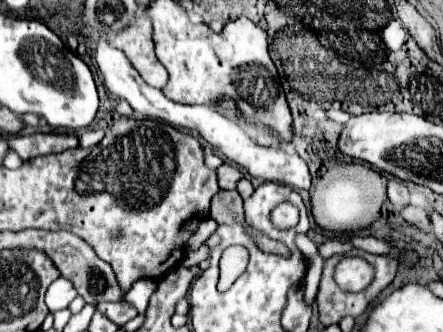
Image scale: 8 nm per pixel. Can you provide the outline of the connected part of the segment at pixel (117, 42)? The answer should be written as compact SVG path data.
M139 18L135 24L129 24L123 30L115 32L111 44L127 54L135 70L149 86L165 86L167 70L155 56L151 40L151 22L147 18Z

